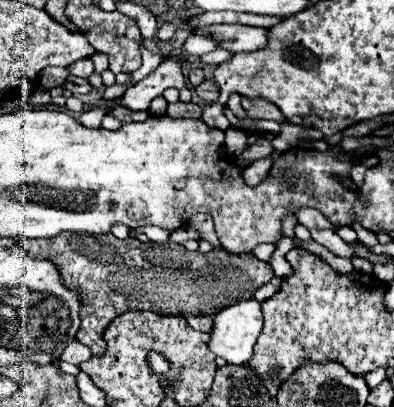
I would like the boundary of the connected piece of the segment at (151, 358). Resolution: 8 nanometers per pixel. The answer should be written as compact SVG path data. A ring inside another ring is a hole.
M150 353L148 355L148 363L150 363L150 367L156 371L156 373L160 373L160 375L164 375L164 373L168 373L168 367L170 367L170 363L166 361L166 357L162 357L160 353Z

